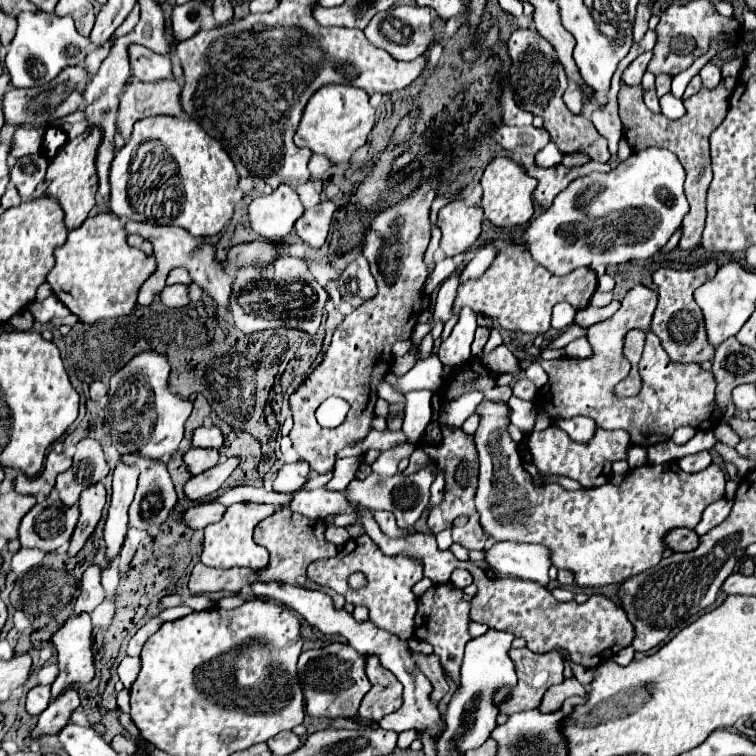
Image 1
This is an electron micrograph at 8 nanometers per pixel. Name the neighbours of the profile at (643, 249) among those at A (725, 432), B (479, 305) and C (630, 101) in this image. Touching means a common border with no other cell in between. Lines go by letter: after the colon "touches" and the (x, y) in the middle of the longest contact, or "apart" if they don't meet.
A: apart
B: touches (547, 268)
C: touches (684, 172)

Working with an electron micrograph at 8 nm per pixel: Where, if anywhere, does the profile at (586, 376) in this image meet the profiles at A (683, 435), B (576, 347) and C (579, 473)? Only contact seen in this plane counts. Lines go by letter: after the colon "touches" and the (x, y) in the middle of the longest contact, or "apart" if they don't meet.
A: touches (682, 425)
B: touches (587, 356)
C: touches (617, 429)

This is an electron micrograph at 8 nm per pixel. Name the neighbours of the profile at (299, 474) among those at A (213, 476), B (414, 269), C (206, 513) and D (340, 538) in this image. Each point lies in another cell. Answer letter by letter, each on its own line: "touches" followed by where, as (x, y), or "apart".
A: apart
B: touches (307, 462)
C: apart
D: apart

